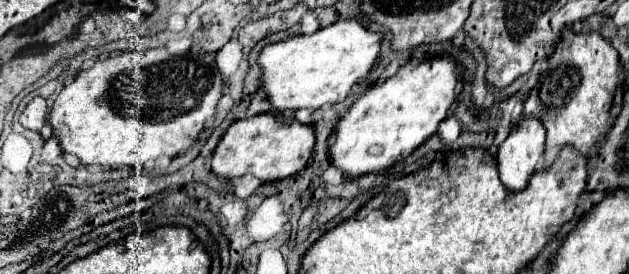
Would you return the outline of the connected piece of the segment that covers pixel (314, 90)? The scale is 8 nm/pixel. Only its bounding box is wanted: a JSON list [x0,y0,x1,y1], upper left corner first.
[259,19,385,111]

